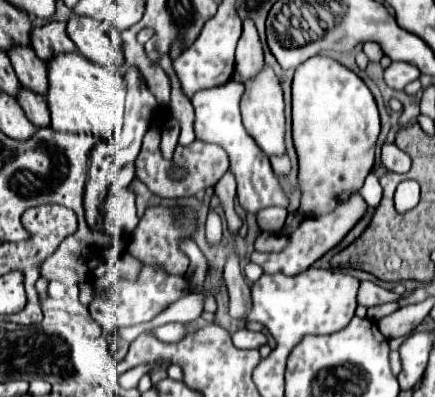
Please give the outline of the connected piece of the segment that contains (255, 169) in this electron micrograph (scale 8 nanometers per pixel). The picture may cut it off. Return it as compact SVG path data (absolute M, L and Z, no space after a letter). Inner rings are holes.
M227 81L221 87L197 91L191 97L191 103L195 107L195 135L197 139L205 143L215 143L227 151L231 171L237 179L237 197L245 211L257 213L259 209L269 207L269 205L287 207L287 197L271 169L269 157L263 155L259 145L251 139L251 135L245 131L241 123L241 113L239 113L241 95L243 95L243 85L233 83L233 81Z

